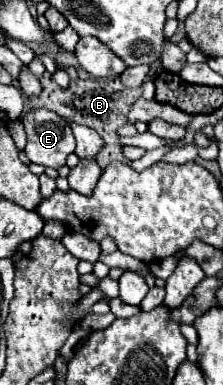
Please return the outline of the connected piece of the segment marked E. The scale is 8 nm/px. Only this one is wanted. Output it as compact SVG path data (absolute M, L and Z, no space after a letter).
M29 110L21 122L27 132L25 154L31 162L61 168L67 156L75 152L75 138L69 122L53 110Z

